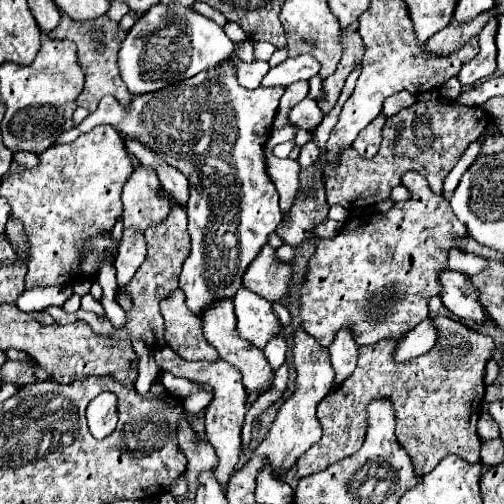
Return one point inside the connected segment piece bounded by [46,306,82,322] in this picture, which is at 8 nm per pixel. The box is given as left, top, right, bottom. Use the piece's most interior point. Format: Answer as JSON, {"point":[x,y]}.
{"point":[59,315]}

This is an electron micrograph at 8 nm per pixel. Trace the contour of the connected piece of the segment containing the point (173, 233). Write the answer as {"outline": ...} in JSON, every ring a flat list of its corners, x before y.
{"outline":[[162,188,158,190,158,194,166,200,170,200,170,214,164,222,154,224,152,228,148,228,146,240,148,240,148,254,146,254,146,262,138,268,138,272,134,274,132,282,128,284,126,292,132,296,132,310,126,314,128,316,128,324,124,330,116,330,108,318,96,318,94,314,86,314,86,322,92,326,94,332,98,334,106,334,106,336,118,336,118,338,140,338,144,340,152,350,164,348,164,324,162,324,162,316,160,316,160,300,164,296,168,296,172,290,178,288,178,274,182,272,182,262,188,256,190,250,190,236,186,230,186,210,180,208,180,204,176,204,176,200,172,200,172,196,168,196]]}

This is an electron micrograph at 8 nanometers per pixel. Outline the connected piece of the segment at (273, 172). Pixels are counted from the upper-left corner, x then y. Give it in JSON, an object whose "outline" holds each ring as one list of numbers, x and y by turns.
{"outline":[[267,146,264,147,264,154,268,176,272,178,272,182,278,188,280,208,282,208,282,214,286,214,290,210,292,200,296,198,300,165,289,158,282,159,274,156,272,149]]}

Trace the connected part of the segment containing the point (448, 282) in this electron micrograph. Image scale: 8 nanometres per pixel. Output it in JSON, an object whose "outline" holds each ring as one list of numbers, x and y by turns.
{"outline":[[444,272,440,276,442,282,442,302,444,306,460,320,472,320,480,326,490,320,490,316,484,312,484,306,480,304,480,298,476,296,476,288,472,288,472,280,464,272]]}

